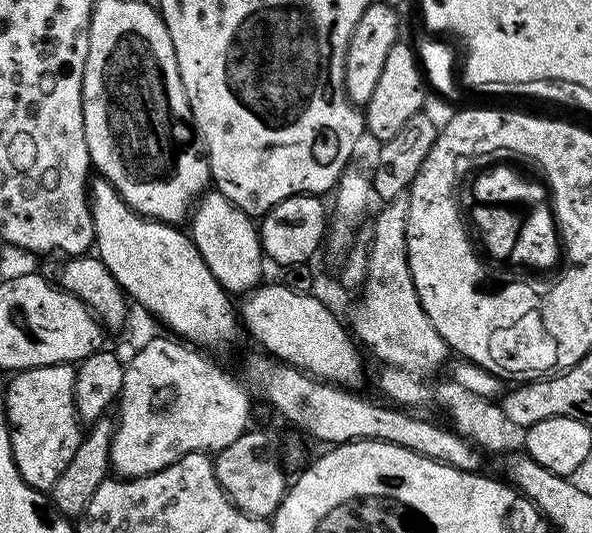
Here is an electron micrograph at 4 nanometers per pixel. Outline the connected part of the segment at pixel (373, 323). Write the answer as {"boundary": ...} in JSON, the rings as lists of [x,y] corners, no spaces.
{"boundary":[[[403,195],[389,200],[381,208],[384,209],[370,227],[368,269],[359,289],[360,301],[356,304],[352,324],[350,320],[350,328],[355,339],[365,349],[368,347],[381,360],[381,365],[409,372],[411,376],[429,378],[444,363],[449,363],[450,349],[442,334],[434,330],[434,322],[426,318],[418,290],[414,290],[414,278],[410,278],[406,254],[408,197]]]}

